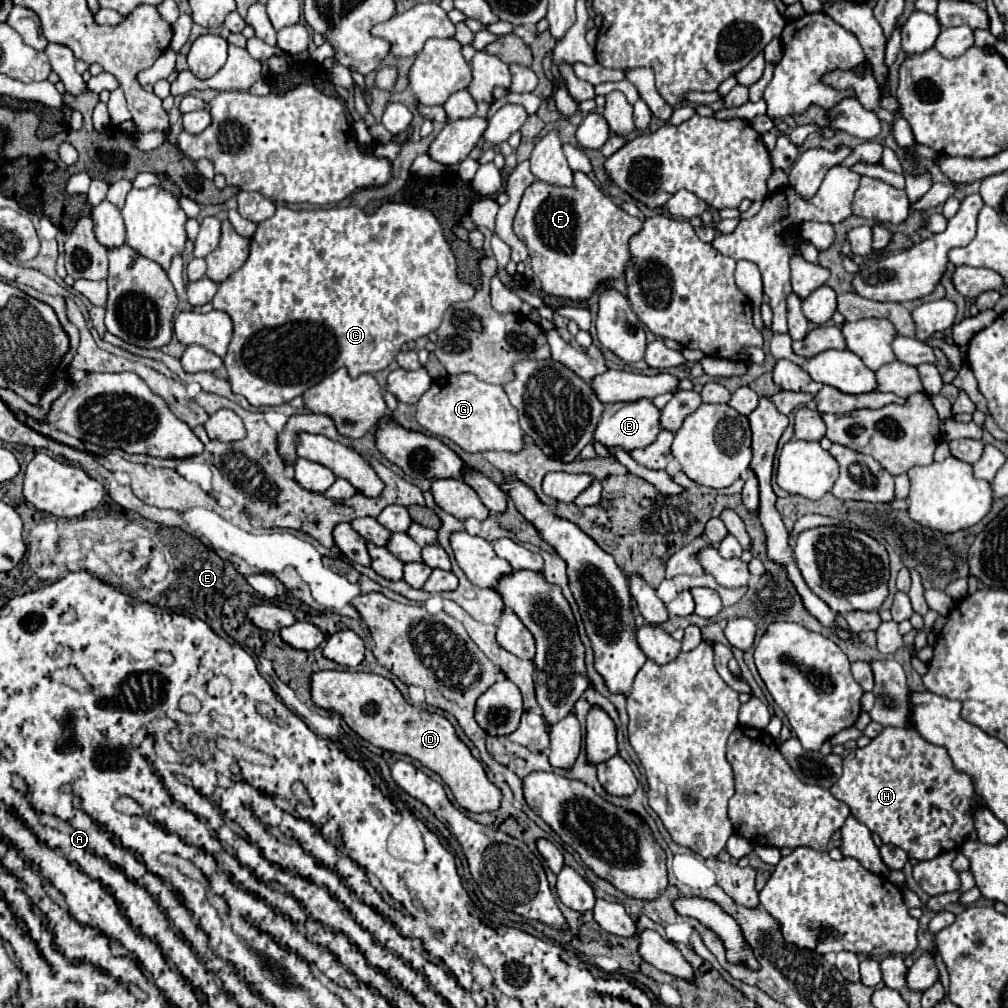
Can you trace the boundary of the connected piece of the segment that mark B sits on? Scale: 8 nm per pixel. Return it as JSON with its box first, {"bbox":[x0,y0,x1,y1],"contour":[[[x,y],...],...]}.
{"bbox":[595,399,659,451],"contour":[[[641,399],[641,401],[633,401],[633,403],[609,403],[601,415],[601,421],[595,429],[595,441],[603,443],[605,447],[621,447],[625,451],[633,451],[639,447],[647,447],[651,445],[659,431],[659,409],[649,401],[649,399]]]}

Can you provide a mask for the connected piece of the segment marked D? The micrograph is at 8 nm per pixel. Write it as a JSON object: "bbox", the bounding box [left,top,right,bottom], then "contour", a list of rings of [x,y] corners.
{"bbox":[311,671,501,813],"contour":[[[319,671],[311,675],[311,697],[317,707],[339,713],[345,723],[365,741],[385,751],[409,755],[435,771],[449,785],[463,809],[485,813],[501,807],[501,791],[487,779],[483,765],[457,737],[455,727],[445,717],[435,713],[431,715],[423,707],[413,707],[407,703],[389,679],[373,673]]]}

